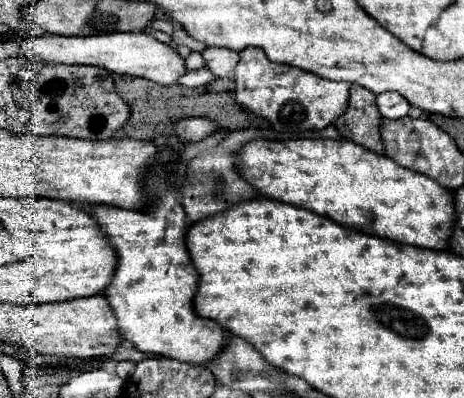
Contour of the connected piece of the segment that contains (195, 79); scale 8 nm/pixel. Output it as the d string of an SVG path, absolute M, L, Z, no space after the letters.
M207 67L203 69L197 69L197 71L187 71L183 77L181 77L181 85L183 87L199 87L199 85L207 85L209 81L213 81L213 75Z

